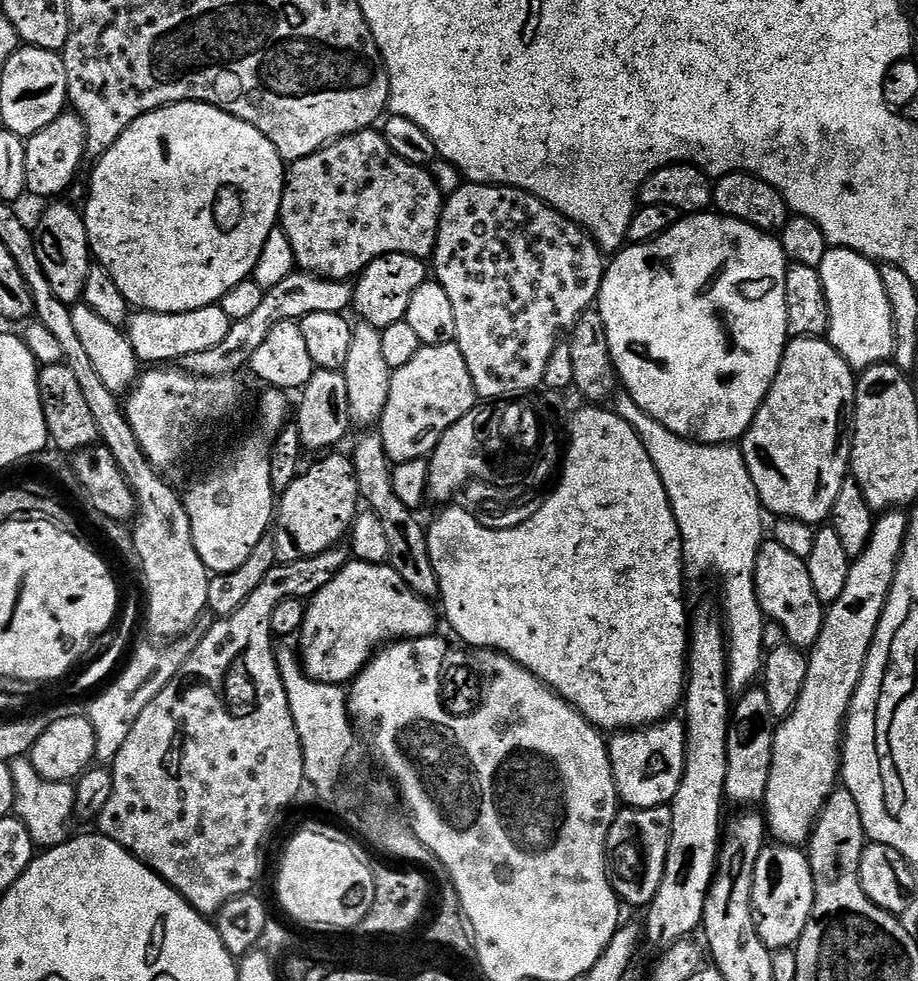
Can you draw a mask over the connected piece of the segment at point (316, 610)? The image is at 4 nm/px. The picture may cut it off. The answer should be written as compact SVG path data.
M355 558L349 559L344 568L338 570L338 574L334 574L334 578L330 578L330 582L326 582L326 586L322 586L322 590L315 592L307 601L304 620L300 623L298 633L298 659L304 672L318 682L347 685L356 679L356 675L385 644L433 635L437 631L438 612L435 607L432 609L428 604L431 603L425 597L404 584L388 562L371 564Z

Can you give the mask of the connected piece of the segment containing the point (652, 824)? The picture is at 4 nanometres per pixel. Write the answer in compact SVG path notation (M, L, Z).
M621 807L608 827L608 837L604 840L604 865L610 886L614 894L625 905L633 904L634 907L643 909L651 904L658 894L658 886L662 882L662 874L666 870L666 854L668 853L668 839L672 825L671 807L658 808L629 808Z

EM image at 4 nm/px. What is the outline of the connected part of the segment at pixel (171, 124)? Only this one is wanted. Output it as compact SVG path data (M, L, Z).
M187 100L181 104L168 104L153 112L147 112L138 118L124 133L95 161L96 169L92 172L92 181L88 184L88 201L82 204L82 215L88 246L95 263L106 270L108 277L122 290L126 302L133 309L141 312L161 312L162 314L178 314L205 308L211 304L219 304L231 288L238 282L249 279L256 271L256 263L266 246L266 238L277 231L284 193L284 177L286 161L280 157L278 150L250 122L242 122L229 112L215 108L213 104L199 104Z

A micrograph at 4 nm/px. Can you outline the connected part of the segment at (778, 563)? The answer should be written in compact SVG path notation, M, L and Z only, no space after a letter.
M765 539L756 554L754 583L760 608L775 627L782 629L784 640L794 648L811 650L824 625L826 608L821 604L818 594L814 594L806 561L794 558L794 554L778 546L776 540Z

